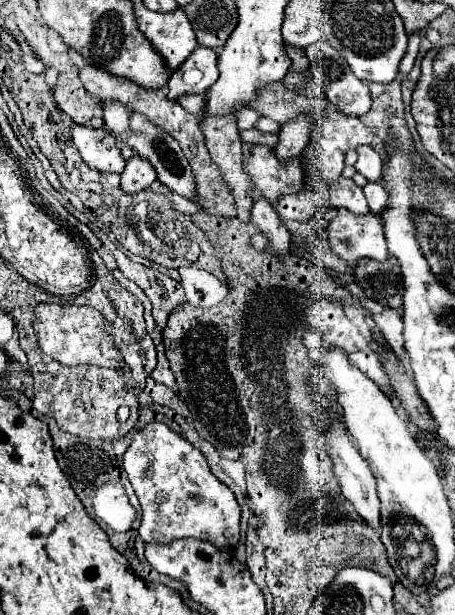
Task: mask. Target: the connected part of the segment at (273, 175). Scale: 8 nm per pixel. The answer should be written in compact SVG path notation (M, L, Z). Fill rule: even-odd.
M252 145L252 155L244 159L244 167L248 167L248 175L254 187L276 205L280 197L294 195L302 191L302 167L298 159L288 163L280 163L272 149L262 145Z

